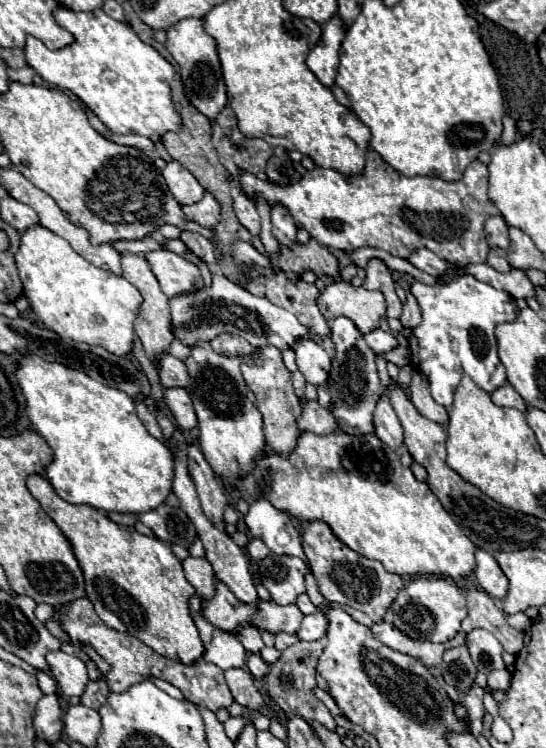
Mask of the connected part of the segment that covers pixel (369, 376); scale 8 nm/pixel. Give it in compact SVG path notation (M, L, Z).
M340 316L330 322L330 338L336 346L336 354L332 358L332 370L328 376L326 392L332 398L330 412L336 418L338 432L344 434L372 434L374 432L374 422L372 422L372 412L382 396L382 386L378 380L378 370L374 364L376 354L368 348L364 342L362 334L354 326L352 320Z

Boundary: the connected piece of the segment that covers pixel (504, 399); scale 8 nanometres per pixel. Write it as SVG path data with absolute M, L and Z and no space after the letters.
M504 384L500 388L496 388L492 394L490 394L492 402L496 406L504 406L504 408L516 408L520 412L526 412L526 402L522 400L522 396L510 386L510 384Z

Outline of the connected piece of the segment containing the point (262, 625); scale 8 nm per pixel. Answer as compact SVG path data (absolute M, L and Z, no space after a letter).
M216 580L216 592L214 592L214 596L210 600L202 602L202 616L214 628L224 630L224 632L232 632L232 634L236 634L240 626L254 626L258 630L268 630L272 634L278 634L278 632L298 632L300 622L304 618L304 614L300 614L300 610L294 604L280 606L274 600L262 600L262 598L258 598L256 604L240 602L222 580Z

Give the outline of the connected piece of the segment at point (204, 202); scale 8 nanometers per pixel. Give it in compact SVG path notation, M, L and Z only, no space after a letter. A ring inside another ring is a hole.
M210 190L204 192L202 200L190 206L182 206L182 212L190 222L196 222L206 228L214 228L220 222L220 202L214 198Z

